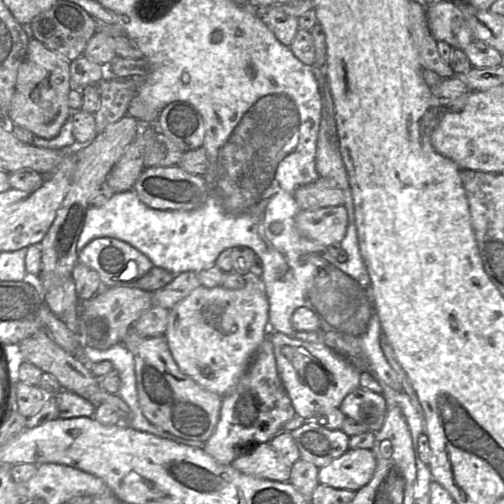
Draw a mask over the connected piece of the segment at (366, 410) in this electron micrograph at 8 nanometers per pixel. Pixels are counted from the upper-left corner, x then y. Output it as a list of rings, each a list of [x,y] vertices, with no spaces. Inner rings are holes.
[[[359,386],[344,398],[339,409],[368,431],[378,432],[384,424],[387,402],[382,393]]]

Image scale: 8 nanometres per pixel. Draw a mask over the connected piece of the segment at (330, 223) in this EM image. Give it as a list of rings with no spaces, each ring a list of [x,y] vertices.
[[[343,205],[299,210],[295,224],[304,237],[328,247],[345,237],[348,213]]]

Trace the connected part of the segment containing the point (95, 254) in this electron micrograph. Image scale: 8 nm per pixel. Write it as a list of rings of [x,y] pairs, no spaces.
[[[112,237],[89,242],[78,253],[78,262],[98,273],[102,288],[133,284],[154,267],[138,249]]]

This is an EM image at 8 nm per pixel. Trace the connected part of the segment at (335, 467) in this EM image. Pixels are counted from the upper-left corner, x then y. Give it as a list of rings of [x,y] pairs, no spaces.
[[[349,449],[328,465],[319,468],[319,483],[338,489],[358,491],[373,477],[376,458],[372,449]]]

